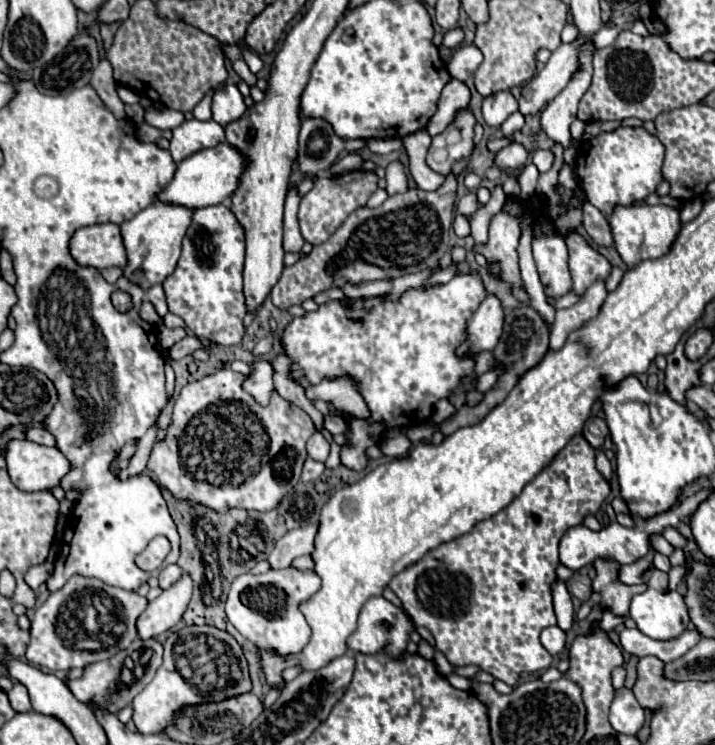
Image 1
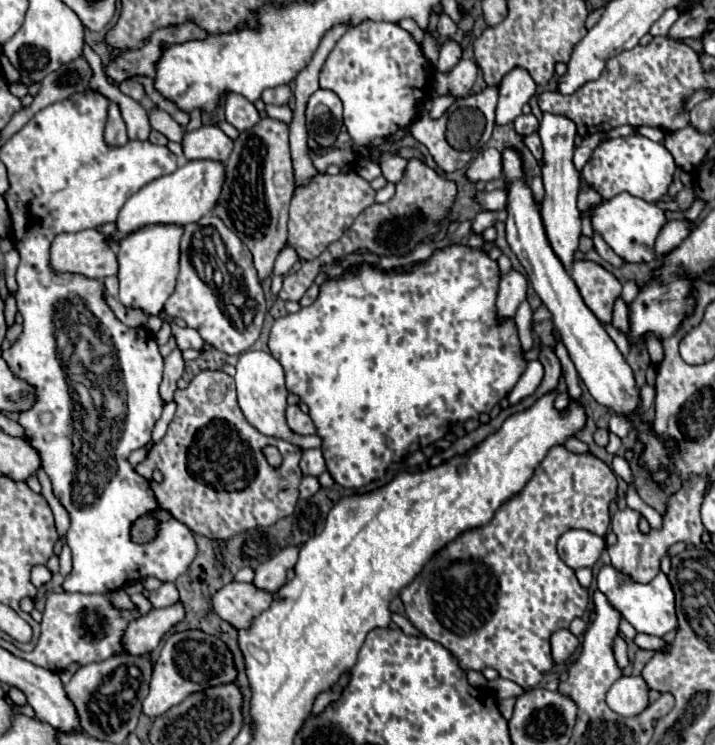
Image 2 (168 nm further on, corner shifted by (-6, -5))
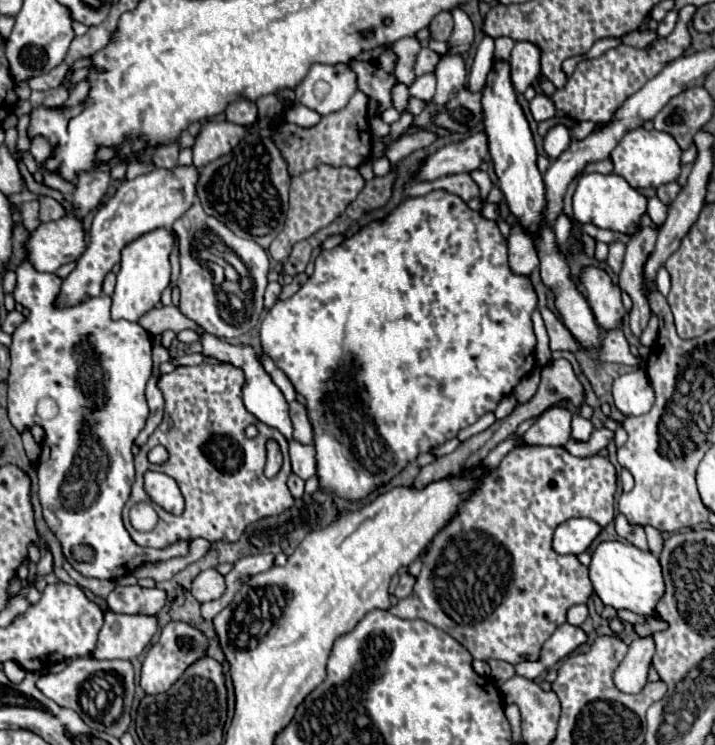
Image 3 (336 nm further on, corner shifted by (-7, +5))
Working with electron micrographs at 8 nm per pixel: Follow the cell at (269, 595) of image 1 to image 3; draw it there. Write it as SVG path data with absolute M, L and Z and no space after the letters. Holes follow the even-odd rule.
M205 570L193 580L193 596L199 602L211 602L225 594L225 578L217 570Z

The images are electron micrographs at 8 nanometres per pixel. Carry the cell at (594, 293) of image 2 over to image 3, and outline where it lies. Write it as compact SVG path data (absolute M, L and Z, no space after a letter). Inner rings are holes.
M585 266L581 270L581 282L587 292L589 306L595 314L595 320L601 324L601 328L611 330L621 326L625 308L621 302L621 288L613 284L609 274L595 266Z

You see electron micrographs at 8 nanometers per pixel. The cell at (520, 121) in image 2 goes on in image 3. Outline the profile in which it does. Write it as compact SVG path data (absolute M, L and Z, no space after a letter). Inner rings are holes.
M535 96L531 102L529 102L529 108L531 108L531 114L537 122L541 120L549 120L555 116L555 108L553 108L553 102L547 98L547 96Z

